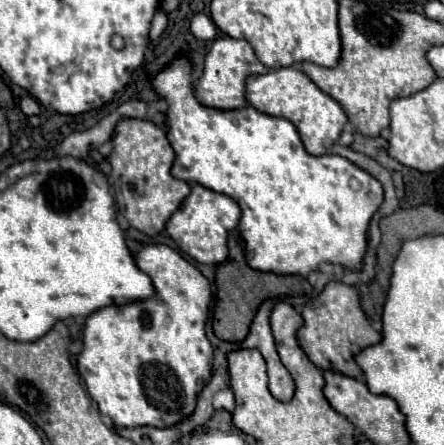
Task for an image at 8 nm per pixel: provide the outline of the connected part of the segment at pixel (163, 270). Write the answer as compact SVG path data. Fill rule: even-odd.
M146 245L146 247L142 247L142 251L136 255L136 265L142 271L146 271L146 275L150 275L150 279L152 279L152 283L156 287L158 297L152 297L152 299L140 301L140 303L128 303L124 307L114 307L112 305L112 307L104 307L104 309L92 313L86 319L86 327L84 327L84 349L82 349L80 357L78 357L78 373L84 377L88 393L98 403L100 413L110 417L116 427L144 427L144 425L160 427L160 429L174 427L174 425L182 423L184 419L188 419L194 413L198 393L202 391L202 387L212 377L212 357L214 357L214 351L212 351L210 341L206 339L206 329L204 329L206 327L206 317L208 317L208 307L210 307L210 301L212 301L212 289L210 289L208 279L194 265L190 265L182 255L178 255L174 249L170 249L166 245Z

